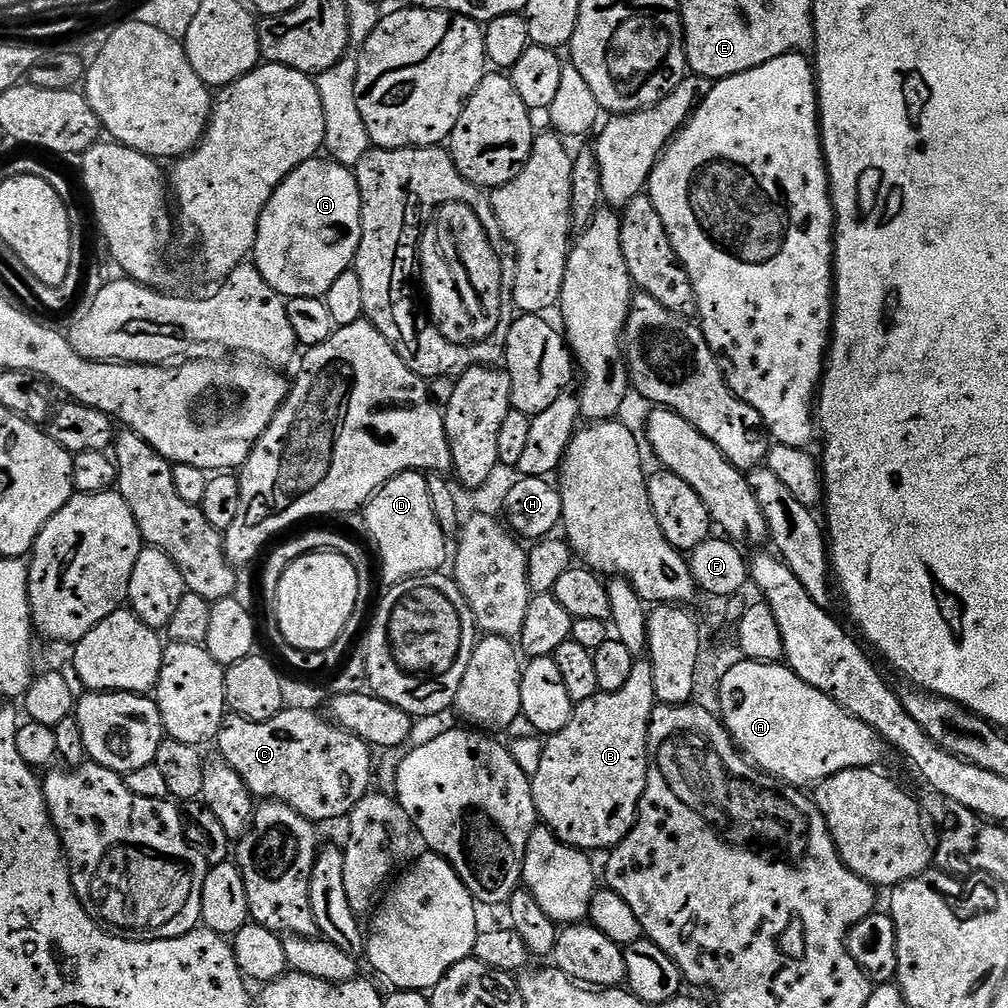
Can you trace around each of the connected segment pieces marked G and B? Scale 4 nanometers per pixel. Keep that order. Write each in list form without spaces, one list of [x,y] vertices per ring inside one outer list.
[[[331,158],[320,159],[298,166],[273,190],[258,222],[254,263],[264,281],[285,298],[323,298],[338,274],[353,267],[362,238],[355,171]]]
[[[640,658],[633,663],[630,670],[630,679],[622,690],[613,692],[597,692],[594,698],[586,698],[586,702],[575,705],[570,722],[561,732],[553,732],[547,737],[544,744],[544,753],[539,763],[538,772],[530,777],[532,782],[532,797],[536,807],[536,815],[541,821],[560,839],[563,844],[569,844],[572,848],[581,850],[593,850],[592,848],[605,848],[611,850],[622,843],[630,834],[630,830],[636,824],[636,818],[640,814],[640,799],[644,797],[646,782],[648,781],[648,727],[652,721],[652,711],[656,708],[658,701],[654,694],[654,670],[652,662],[647,658]]]

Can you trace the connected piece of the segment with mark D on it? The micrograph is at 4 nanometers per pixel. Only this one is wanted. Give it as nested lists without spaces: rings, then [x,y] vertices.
[[[417,470],[415,472],[403,472],[393,480],[388,480],[377,490],[375,496],[368,501],[363,509],[362,517],[368,523],[368,532],[380,551],[380,564],[378,560],[378,572],[384,575],[385,585],[400,584],[403,580],[409,580],[411,576],[423,576],[436,574],[441,571],[444,563],[450,560],[450,544],[447,544],[446,533],[442,526],[438,526],[438,518],[434,516],[434,506],[430,502],[430,490],[428,489],[428,476]]]

